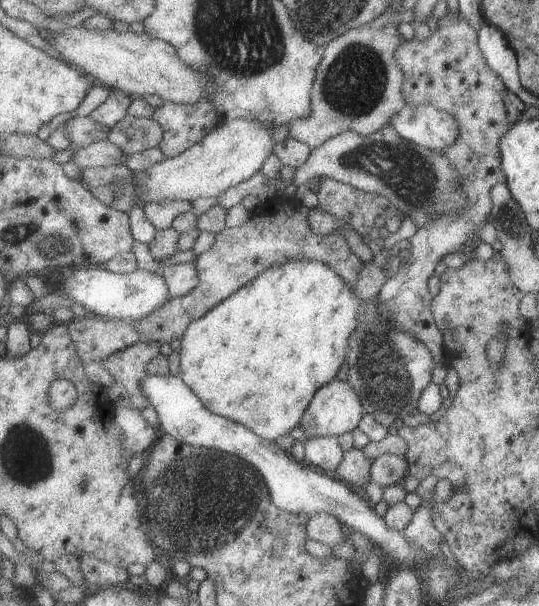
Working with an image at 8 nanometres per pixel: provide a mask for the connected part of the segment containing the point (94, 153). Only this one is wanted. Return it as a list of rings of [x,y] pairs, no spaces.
[[[96,141],[93,142],[91,145],[81,147],[77,152],[74,152],[74,157],[72,160],[76,163],[79,168],[86,168],[86,167],[97,167],[100,168],[101,166],[118,166],[118,164],[125,164],[128,160],[128,155],[126,155],[126,161],[124,161],[124,150],[119,146],[116,146],[112,141]]]

